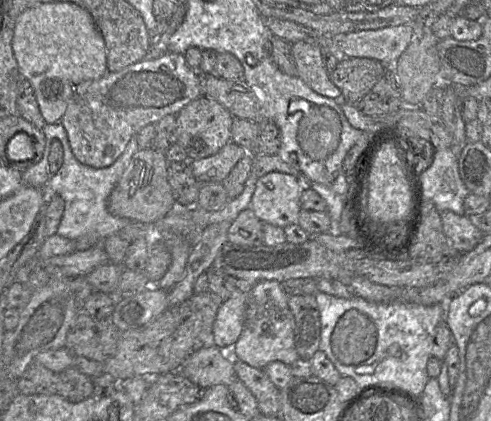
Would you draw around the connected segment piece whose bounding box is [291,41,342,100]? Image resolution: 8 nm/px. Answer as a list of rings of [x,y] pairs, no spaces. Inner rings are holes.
[[[297,41],[291,44],[291,54],[297,76],[316,93],[333,99],[341,99],[341,90],[335,86],[327,72],[321,47],[313,42]]]

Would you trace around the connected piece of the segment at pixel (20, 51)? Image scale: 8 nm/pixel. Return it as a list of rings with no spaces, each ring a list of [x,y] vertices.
[[[48,2],[28,7],[14,20],[12,49],[22,77],[31,83],[47,124],[61,123],[75,87],[107,72],[107,49],[93,17],[72,2]]]

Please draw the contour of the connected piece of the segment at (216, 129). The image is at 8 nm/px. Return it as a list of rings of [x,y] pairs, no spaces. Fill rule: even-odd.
[[[201,96],[181,109],[176,117],[177,143],[186,151],[189,161],[215,155],[231,142],[234,117],[224,106],[213,99]]]

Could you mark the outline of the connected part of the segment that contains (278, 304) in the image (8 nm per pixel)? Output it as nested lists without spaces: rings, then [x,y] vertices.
[[[271,280],[258,283],[247,294],[247,308],[243,331],[229,352],[233,360],[264,369],[269,363],[280,361],[291,365],[299,359],[294,346],[295,321],[288,306],[288,295],[281,283]]]

